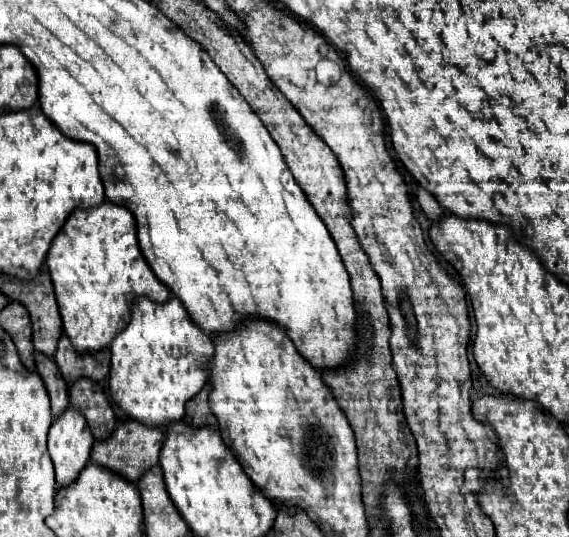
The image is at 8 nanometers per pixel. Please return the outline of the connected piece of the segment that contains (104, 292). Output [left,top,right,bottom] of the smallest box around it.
[47,201,169,353]

